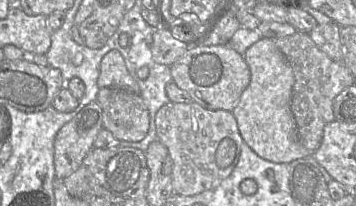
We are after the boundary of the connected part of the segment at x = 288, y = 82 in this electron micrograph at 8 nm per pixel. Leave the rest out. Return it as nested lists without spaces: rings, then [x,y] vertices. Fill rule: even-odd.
[[[262,37],[246,50],[244,59],[250,69],[251,79],[232,110],[244,142],[259,157],[274,163],[290,163],[313,155],[299,140],[290,106],[294,73],[275,40]]]

